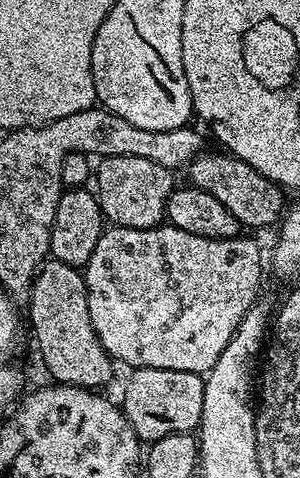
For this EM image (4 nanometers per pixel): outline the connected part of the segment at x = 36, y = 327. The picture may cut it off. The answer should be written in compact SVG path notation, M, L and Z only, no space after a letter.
M48 260L39 267L31 286L31 330L43 357L43 366L56 383L103 388L111 378L113 359L101 344L89 316L87 279L76 267Z

